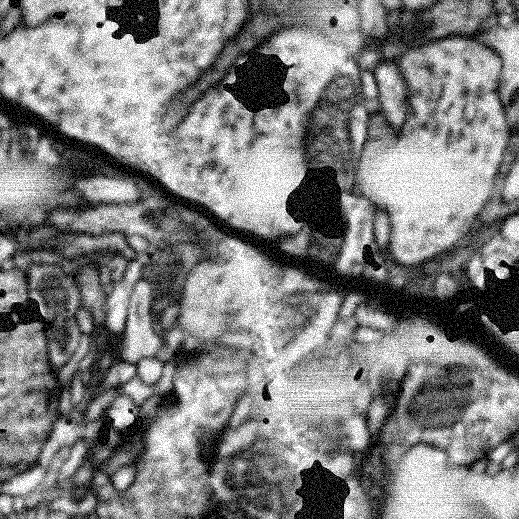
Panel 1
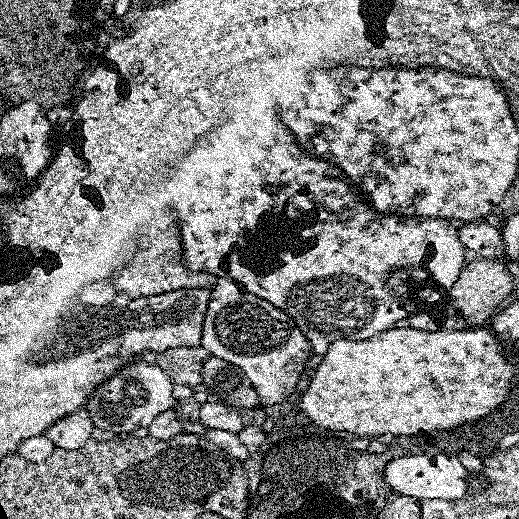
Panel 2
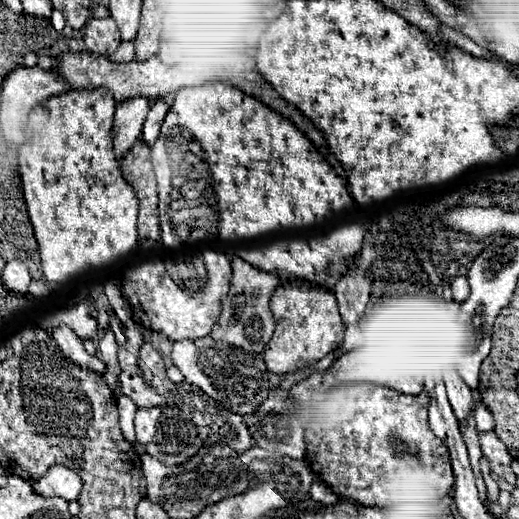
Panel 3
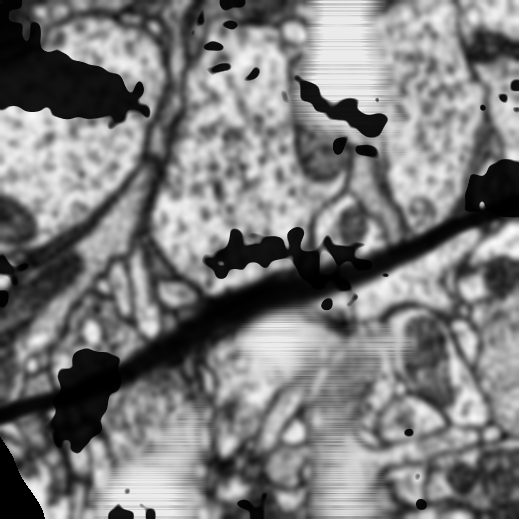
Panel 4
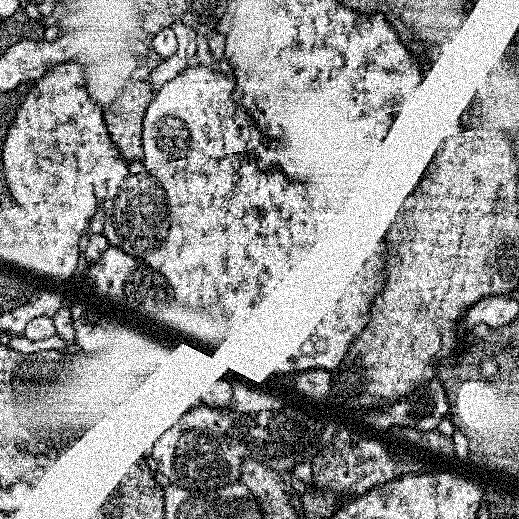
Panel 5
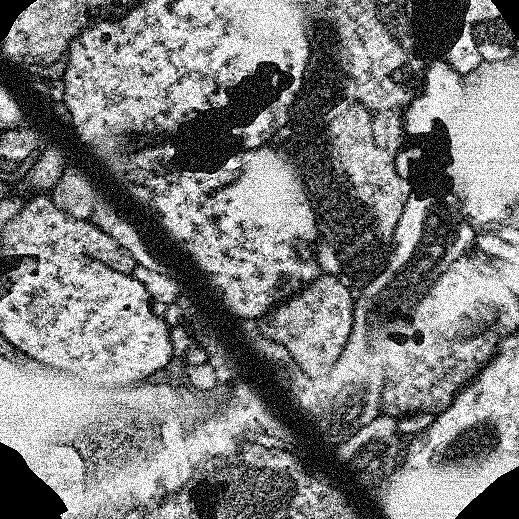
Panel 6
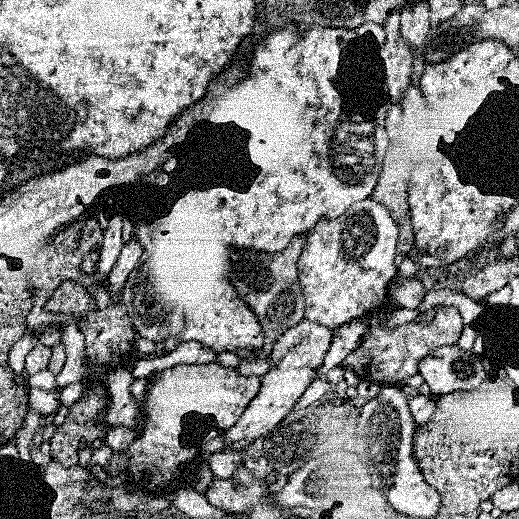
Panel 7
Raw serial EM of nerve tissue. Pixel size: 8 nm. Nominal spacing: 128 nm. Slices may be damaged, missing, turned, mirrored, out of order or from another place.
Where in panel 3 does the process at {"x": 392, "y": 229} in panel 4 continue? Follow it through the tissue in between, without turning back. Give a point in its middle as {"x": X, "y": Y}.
{"x": 135, "y": 166}

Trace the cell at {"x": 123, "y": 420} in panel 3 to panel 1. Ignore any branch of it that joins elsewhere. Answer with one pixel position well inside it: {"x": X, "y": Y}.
{"x": 363, "y": 399}

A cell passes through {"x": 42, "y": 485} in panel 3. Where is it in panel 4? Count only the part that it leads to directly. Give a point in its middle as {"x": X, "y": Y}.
{"x": 426, "y": 357}

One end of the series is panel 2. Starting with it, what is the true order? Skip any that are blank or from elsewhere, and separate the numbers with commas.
2, 5, 6, 3, 1, 7, 4

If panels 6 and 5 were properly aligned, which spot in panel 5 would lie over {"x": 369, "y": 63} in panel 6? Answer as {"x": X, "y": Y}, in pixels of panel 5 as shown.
{"x": 458, "y": 212}

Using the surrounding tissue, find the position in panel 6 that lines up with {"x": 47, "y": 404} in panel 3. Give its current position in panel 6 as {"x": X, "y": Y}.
{"x": 243, "y": 513}

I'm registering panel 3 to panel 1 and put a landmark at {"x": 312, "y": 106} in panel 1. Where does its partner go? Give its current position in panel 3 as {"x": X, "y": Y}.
{"x": 204, "y": 147}

